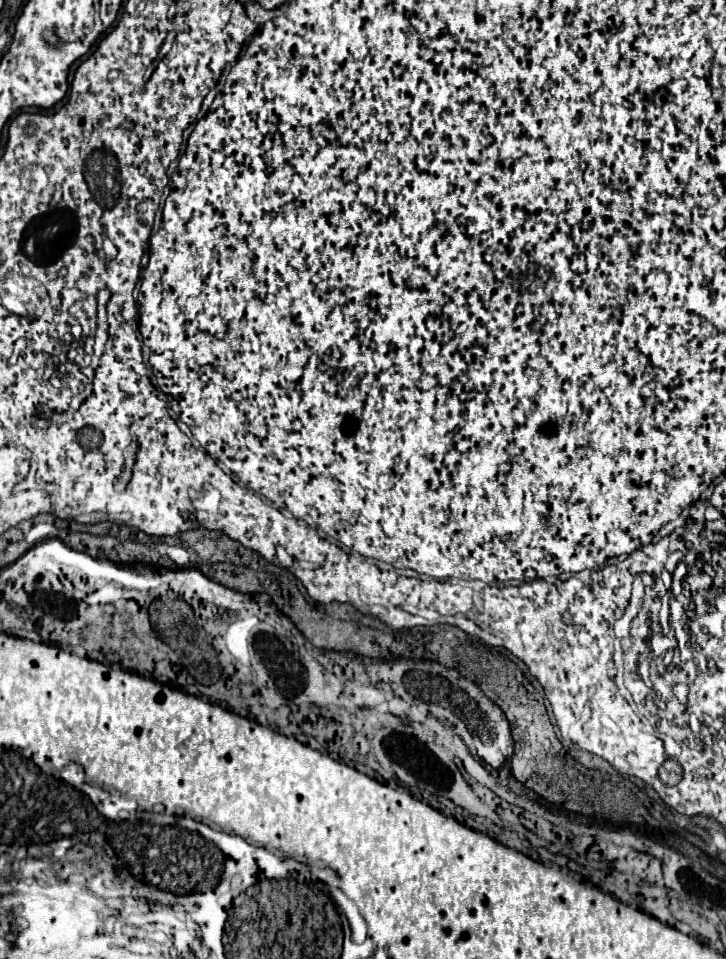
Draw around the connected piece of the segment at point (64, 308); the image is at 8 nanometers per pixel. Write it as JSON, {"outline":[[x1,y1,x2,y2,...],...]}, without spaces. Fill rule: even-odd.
{"outline":[[76,286,66,287,62,291,61,295,62,295,61,307,59,307,57,310,58,310,58,312,60,312,60,314,62,314,62,316,60,316,60,318,64,316,63,317,64,320,62,320,62,322,70,322,70,318,72,318,72,317,68,313,68,310,76,302,84,301,84,300,80,300,80,297,82,297,82,292,79,291]]}

